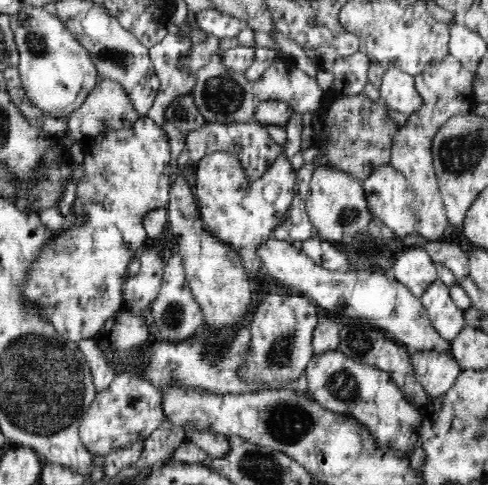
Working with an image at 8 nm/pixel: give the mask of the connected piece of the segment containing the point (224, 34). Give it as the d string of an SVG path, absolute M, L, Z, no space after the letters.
M212 6L209 9L201 10L195 14L198 30L213 34L219 39L234 38L238 36L242 22L238 18L234 18L225 12L220 12Z

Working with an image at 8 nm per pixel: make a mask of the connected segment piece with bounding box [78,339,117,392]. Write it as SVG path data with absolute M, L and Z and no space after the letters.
M93 339L79 340L78 351L83 357L86 366L90 366L92 380L94 380L97 392L102 392L104 388L108 388L117 374L112 361L114 355L101 352Z

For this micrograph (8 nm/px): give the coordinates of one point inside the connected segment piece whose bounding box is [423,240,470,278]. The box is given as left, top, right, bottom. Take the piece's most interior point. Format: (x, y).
(449, 254)

